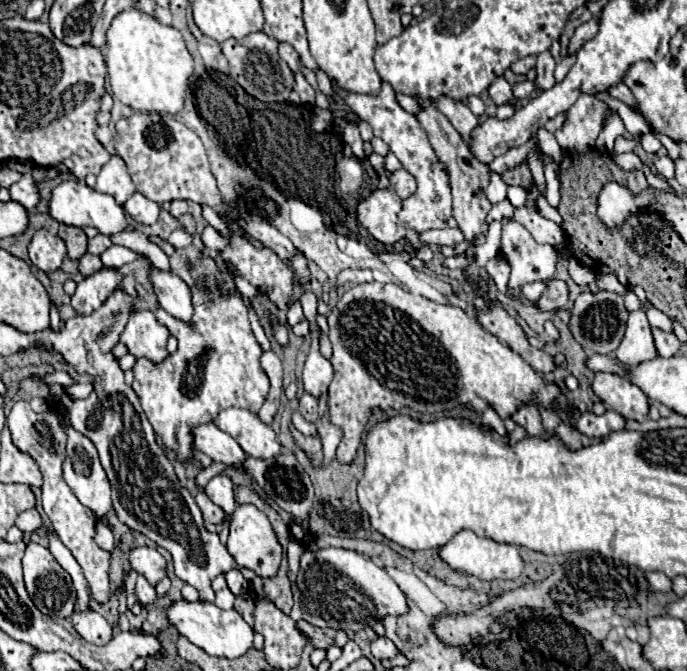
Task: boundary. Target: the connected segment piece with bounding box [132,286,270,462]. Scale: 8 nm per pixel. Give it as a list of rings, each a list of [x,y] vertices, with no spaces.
[[[192,286],[194,328],[166,314],[160,306],[156,318],[178,338],[178,350],[160,364],[140,358],[134,366],[132,388],[140,396],[142,410],[152,424],[162,448],[170,448],[180,462],[194,460],[192,428],[214,422],[230,406],[258,412],[268,394],[268,376],[260,368],[262,350],[248,320],[248,308],[238,294],[226,296],[220,290],[206,294]]]

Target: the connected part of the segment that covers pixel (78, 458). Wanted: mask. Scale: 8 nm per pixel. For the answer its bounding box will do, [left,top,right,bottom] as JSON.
[62,418,112,518]

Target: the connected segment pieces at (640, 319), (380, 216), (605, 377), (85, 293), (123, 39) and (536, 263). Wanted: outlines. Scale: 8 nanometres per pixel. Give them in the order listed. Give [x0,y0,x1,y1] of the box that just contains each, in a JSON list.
[[614,310,658,366],[358,188,404,244],[592,374,648,422],[70,268,122,316],[108,10,194,114],[500,220,556,290]]

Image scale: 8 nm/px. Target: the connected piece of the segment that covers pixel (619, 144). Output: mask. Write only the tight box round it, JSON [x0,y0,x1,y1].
[611,136,640,155]

